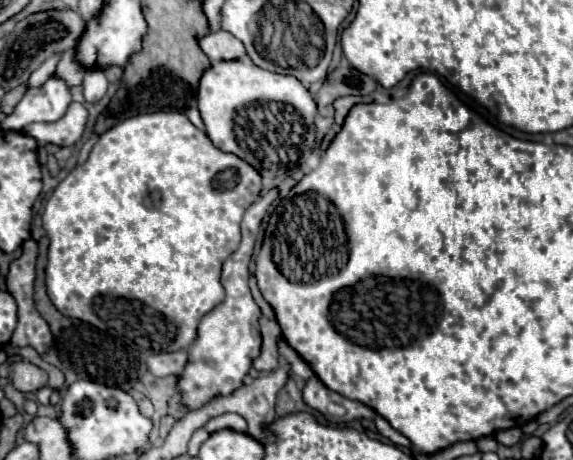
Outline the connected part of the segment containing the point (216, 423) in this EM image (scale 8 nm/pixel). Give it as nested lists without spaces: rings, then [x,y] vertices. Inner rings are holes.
[[[223,414],[223,416],[211,418],[205,424],[205,430],[209,434],[213,434],[217,430],[223,430],[223,428],[229,428],[229,430],[235,430],[235,432],[241,432],[241,434],[247,434],[247,422],[239,414]]]

